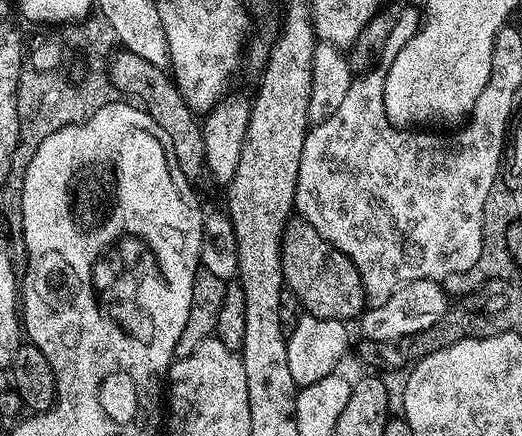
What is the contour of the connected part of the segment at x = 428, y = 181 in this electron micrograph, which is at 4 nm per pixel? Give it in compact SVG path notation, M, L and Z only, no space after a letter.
M383 62L376 63L370 70L356 75L349 86L349 94L345 94L341 106L337 106L337 110L333 110L333 114L329 118L325 118L308 131L305 146L301 150L301 166L297 174L297 190L295 191L295 206L298 215L307 220L309 226L313 226L313 230L317 230L317 234L321 234L321 238L328 240L337 250L341 250L341 254L350 258L353 266L357 266L365 290L367 308L381 306L381 302L385 302L385 298L392 296L402 284L408 284L414 280L443 282L448 272L467 268L468 264L475 260L479 254L479 222L482 205L479 204L479 212L435 212L435 208L439 208L439 196L443 196L443 188L451 188L451 192L455 192L455 188L483 188L483 196L475 196L475 200L483 200L487 188L491 185L491 180L479 180L479 184L475 184L475 180L471 180L471 184L467 184L467 180L463 180L463 184L459 184L459 180L455 180L455 184L443 184L443 180L451 180L451 172L463 172L463 176L467 176L467 172L487 172L487 176L491 176L491 172L495 172L495 164L483 164L483 156L475 156L475 140L479 140L479 136L483 136L483 132L475 132L475 128L479 128L479 120L473 122L467 120L462 125L464 128L460 132L451 132L448 136L434 136L433 133L423 132L427 130L420 130L415 126L396 128L385 114L386 77L387 64Z

